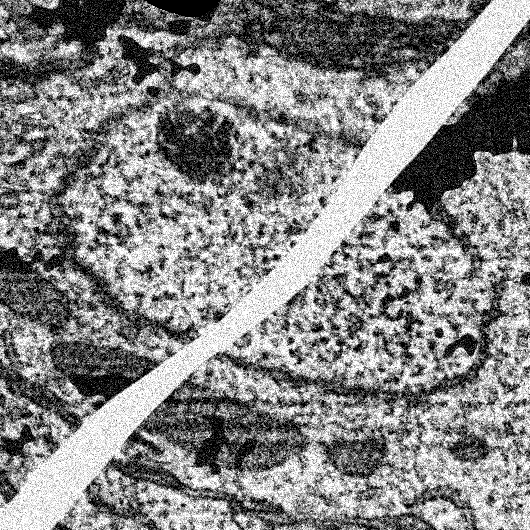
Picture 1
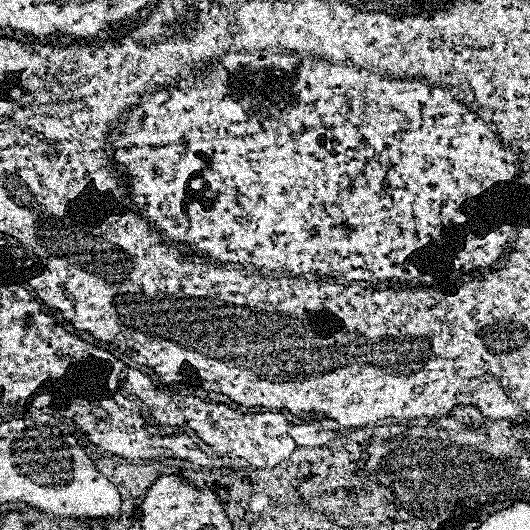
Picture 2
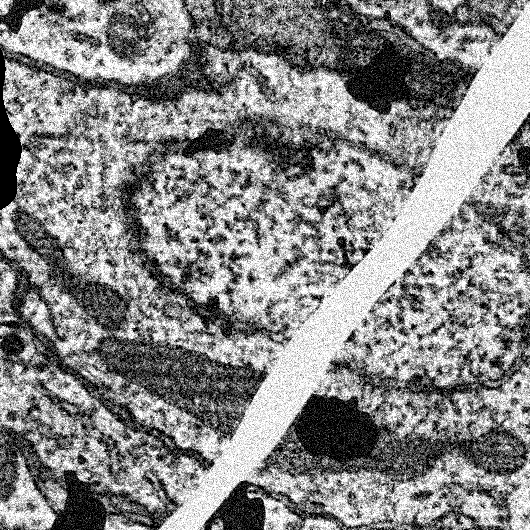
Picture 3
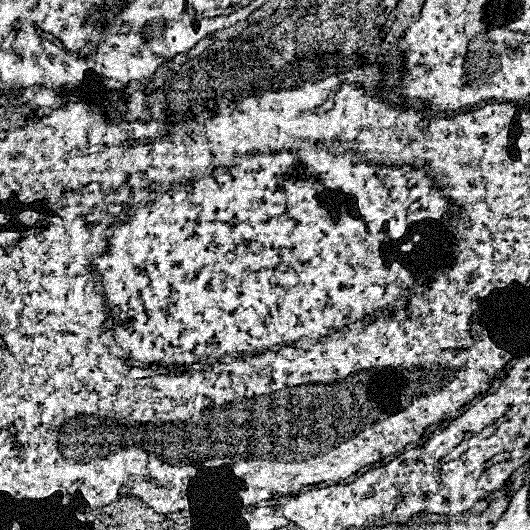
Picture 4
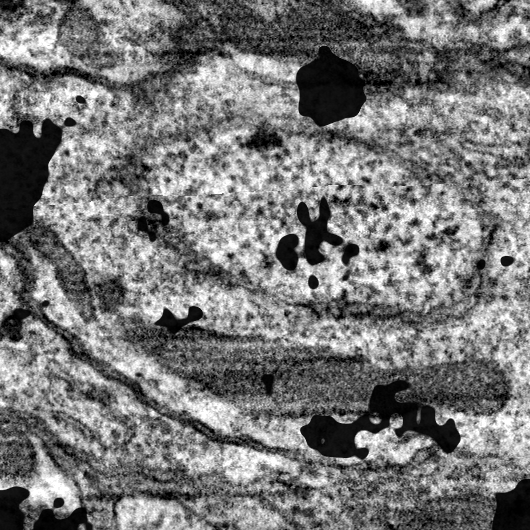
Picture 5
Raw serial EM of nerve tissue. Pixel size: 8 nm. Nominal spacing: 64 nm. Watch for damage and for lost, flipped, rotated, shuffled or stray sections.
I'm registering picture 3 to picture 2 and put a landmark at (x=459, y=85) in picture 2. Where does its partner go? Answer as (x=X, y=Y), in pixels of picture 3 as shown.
(x=507, y=207)

